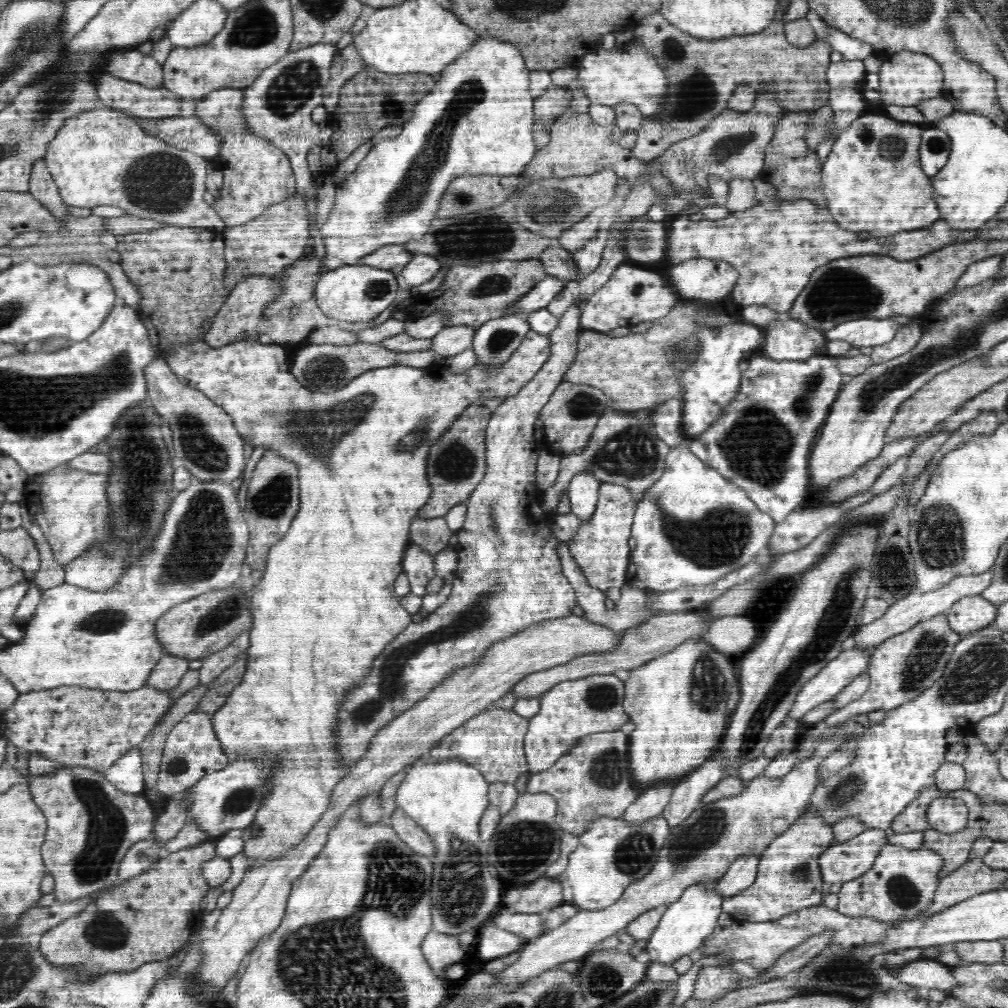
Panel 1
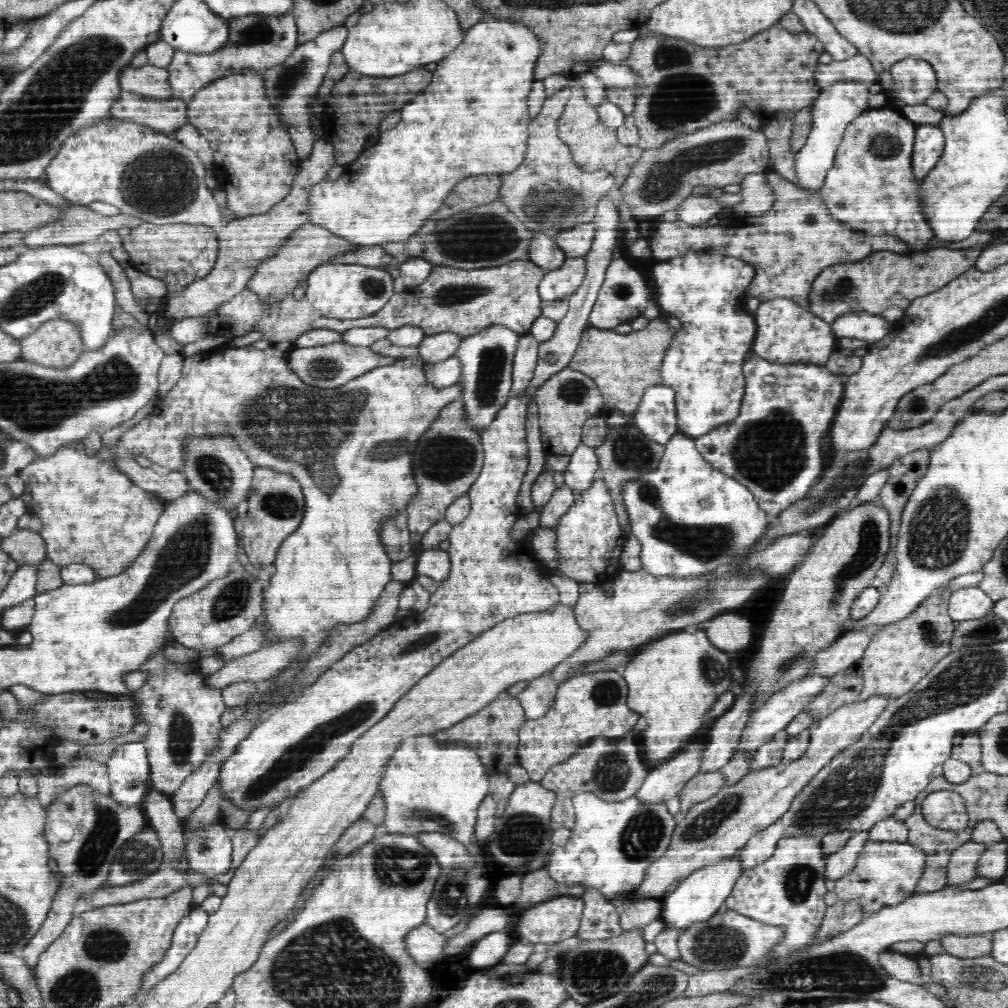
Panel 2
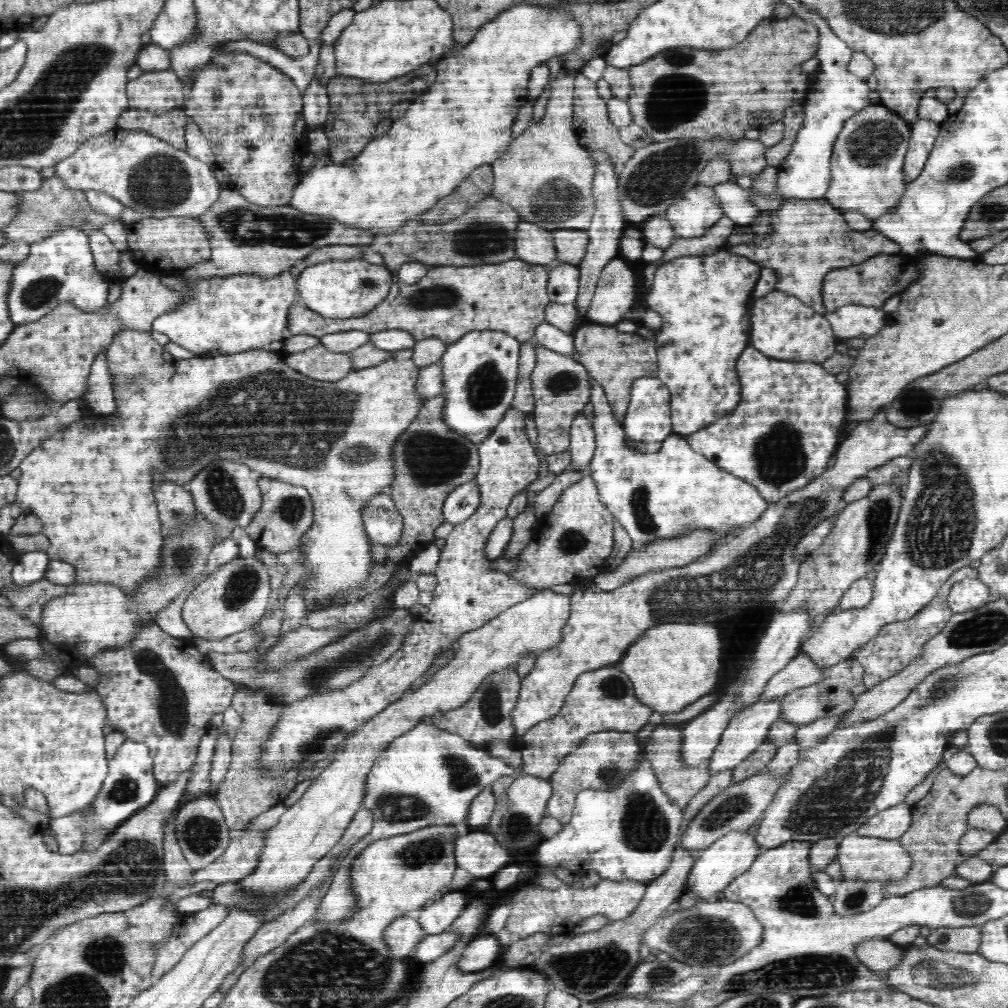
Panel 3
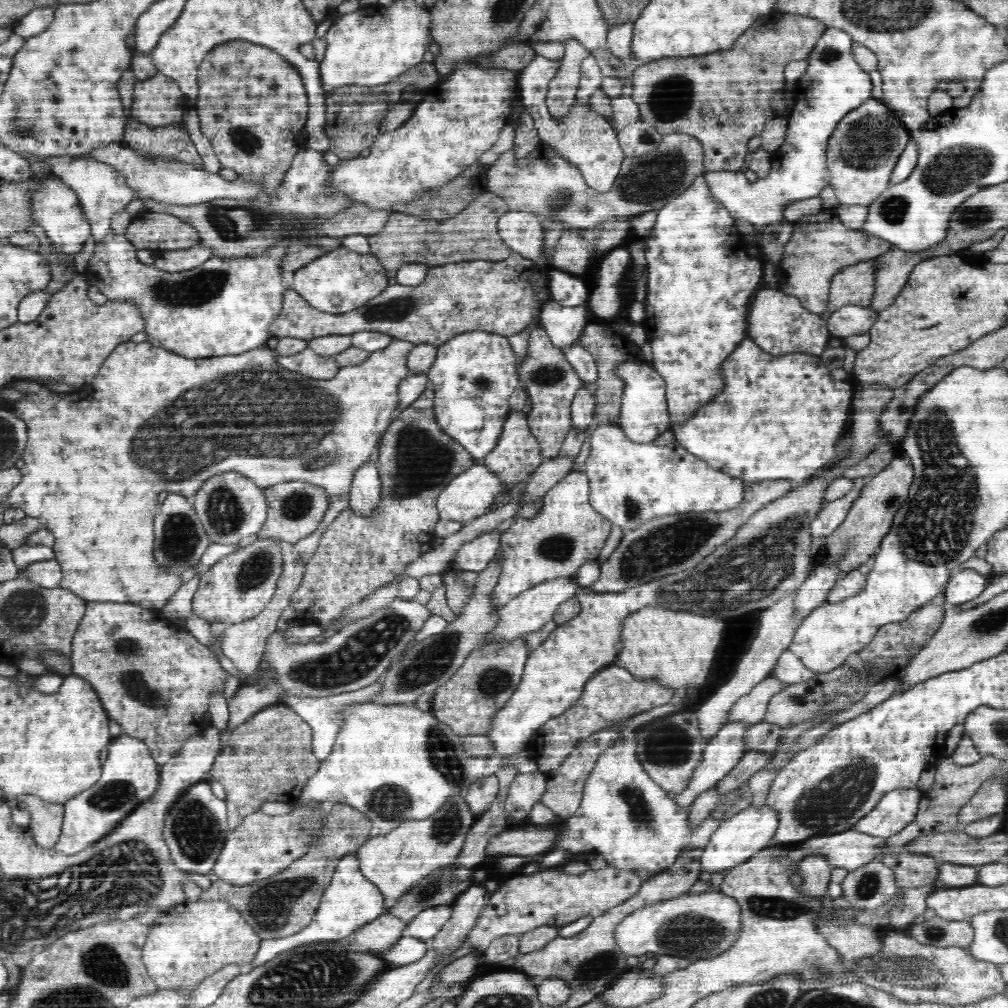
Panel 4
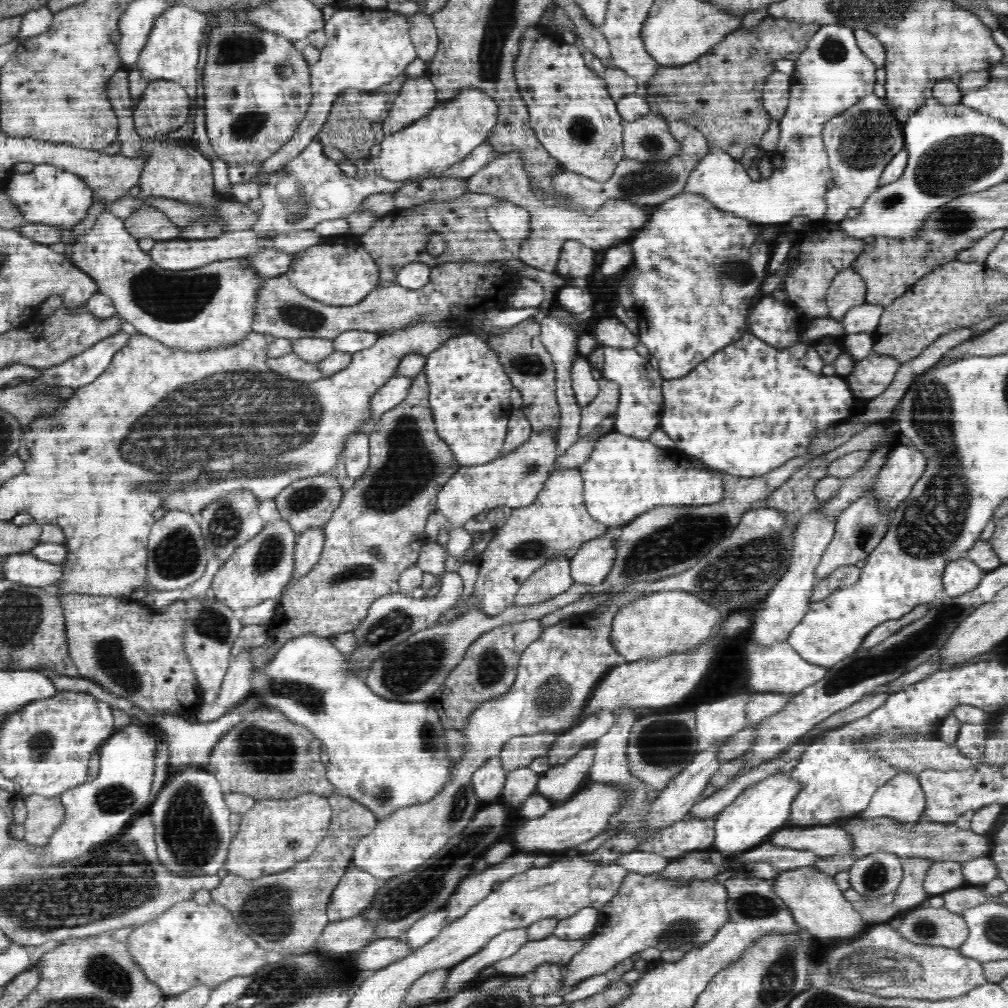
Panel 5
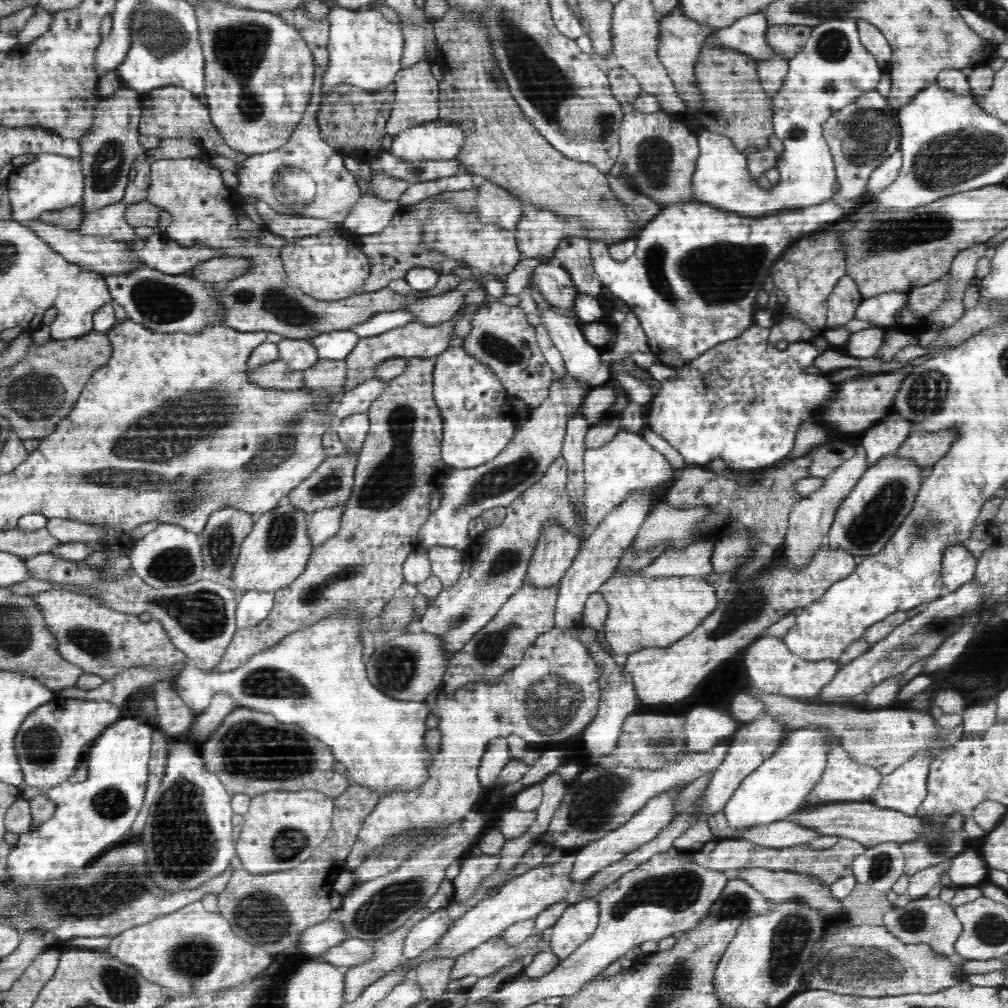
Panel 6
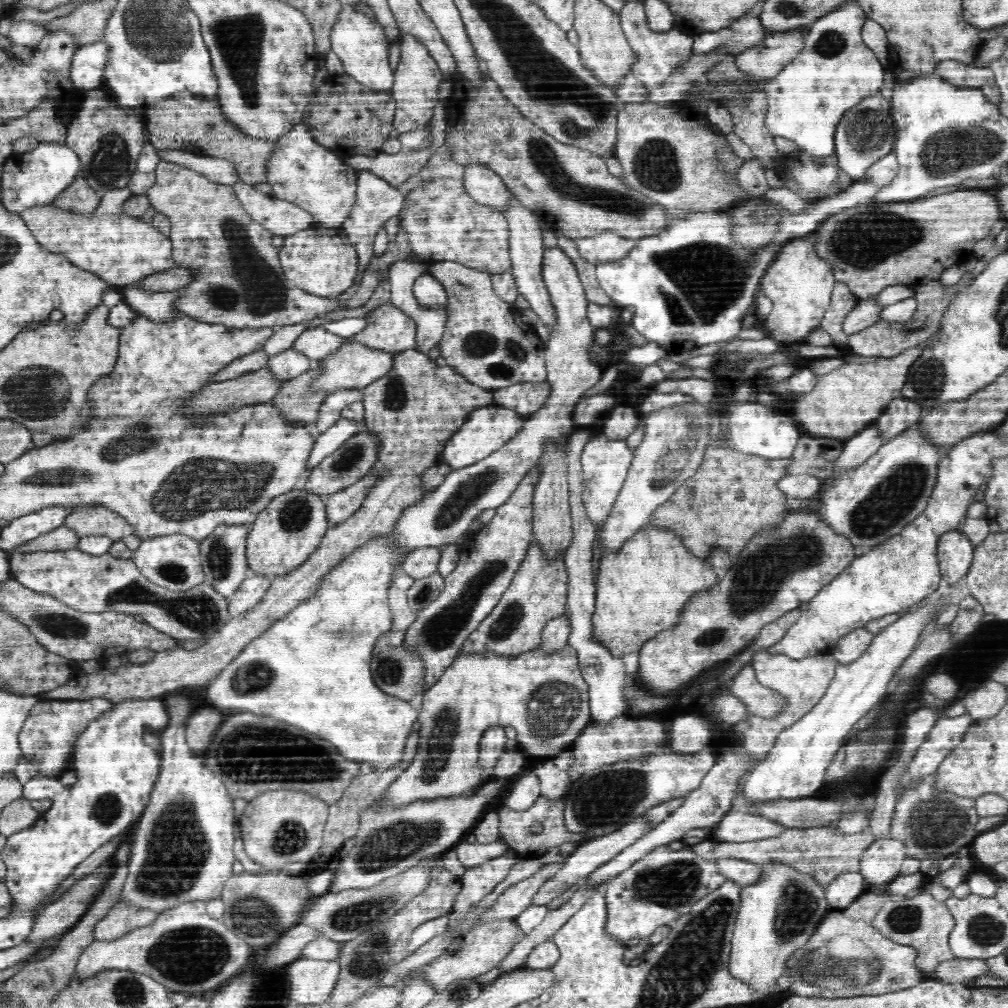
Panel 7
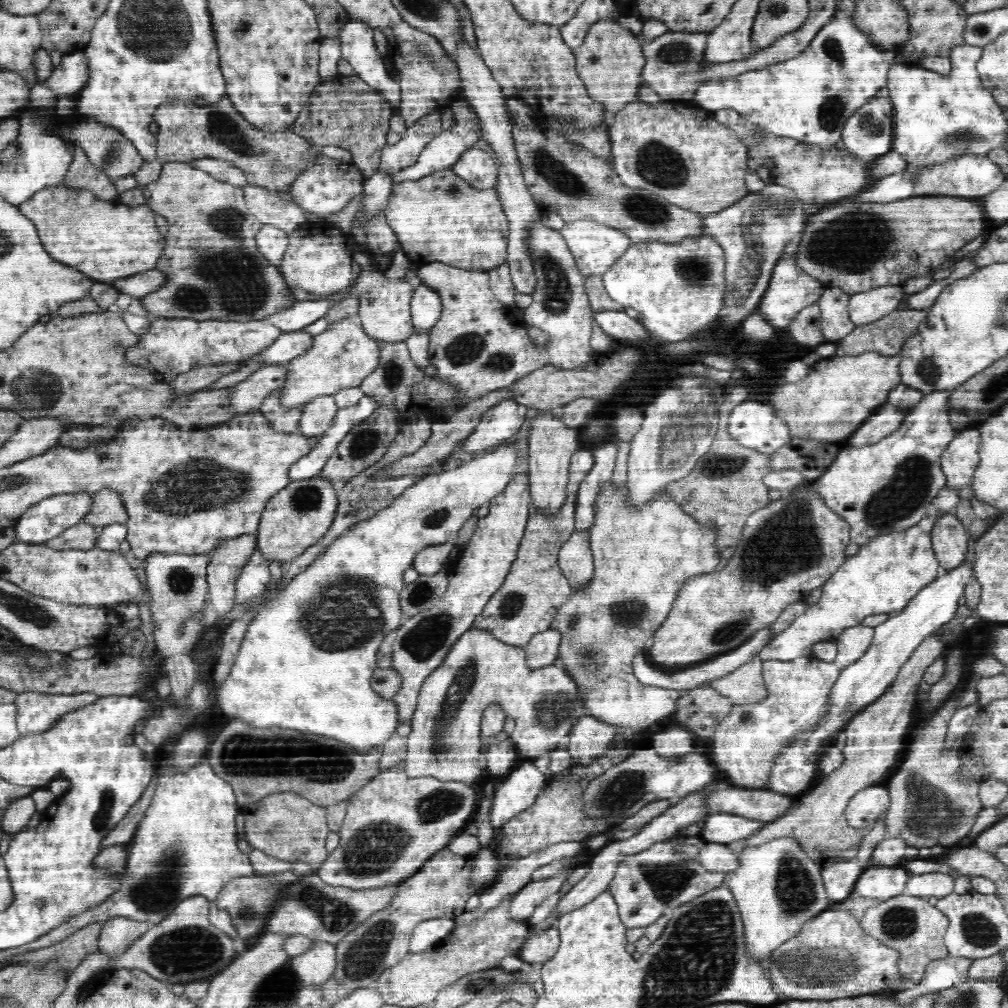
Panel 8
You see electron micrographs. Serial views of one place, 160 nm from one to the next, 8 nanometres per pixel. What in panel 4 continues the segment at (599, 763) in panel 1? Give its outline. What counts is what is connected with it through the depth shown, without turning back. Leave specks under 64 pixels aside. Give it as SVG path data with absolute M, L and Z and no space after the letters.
M602 729L594 734L591 734L586 739L582 739L576 746L576 749L560 764L558 768L545 772L545 791L541 798L541 802L548 808L551 808L560 819L567 817L570 819L574 816L576 810L580 806L583 788L585 782L592 772L592 768L596 766L596 762L600 759L602 753L605 752L614 742L618 736L622 736L622 729Z

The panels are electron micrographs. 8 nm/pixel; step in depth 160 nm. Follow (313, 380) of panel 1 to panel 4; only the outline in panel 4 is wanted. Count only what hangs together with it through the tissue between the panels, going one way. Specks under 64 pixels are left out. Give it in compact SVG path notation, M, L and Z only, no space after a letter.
M310 348L290 356L276 355L276 361L284 368L313 379L330 379L340 370L340 366L333 362L333 357L317 355Z

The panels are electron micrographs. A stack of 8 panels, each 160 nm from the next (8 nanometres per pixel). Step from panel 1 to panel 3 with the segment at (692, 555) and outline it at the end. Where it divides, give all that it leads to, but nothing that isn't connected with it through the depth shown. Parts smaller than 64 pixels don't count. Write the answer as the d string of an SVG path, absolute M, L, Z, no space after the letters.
M591 376L590 387L596 448L587 475L596 482L600 502L630 535L633 548L662 538L672 540L690 530L711 530L727 542L769 507L752 484L694 452L683 435L667 436L658 452L643 452L627 444L623 425L614 417L604 389Z

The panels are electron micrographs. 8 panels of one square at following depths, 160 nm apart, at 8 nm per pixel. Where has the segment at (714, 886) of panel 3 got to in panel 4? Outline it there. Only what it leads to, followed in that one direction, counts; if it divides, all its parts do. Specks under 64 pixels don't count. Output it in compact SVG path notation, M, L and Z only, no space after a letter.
M772 805L772 808L764 806L762 810L747 807L746 810L739 811L730 820L720 823L716 832L712 833L708 844L702 850L701 870L708 872L708 874L714 874L714 872L730 870L738 864L746 862L759 850L771 846L772 838L774 838L776 830L779 828L779 822L778 809L774 805Z

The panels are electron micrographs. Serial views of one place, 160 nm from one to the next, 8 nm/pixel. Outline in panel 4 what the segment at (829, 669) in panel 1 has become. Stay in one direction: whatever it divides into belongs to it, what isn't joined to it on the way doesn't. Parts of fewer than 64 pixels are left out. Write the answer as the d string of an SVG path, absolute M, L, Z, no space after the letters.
M730 722L730 724L726 724L716 733L716 736L712 736L712 738L708 740L703 753L703 760L693 770L692 778L690 778L688 786L686 786L680 794L674 794L674 799L676 799L676 805L678 805L678 807L687 810L699 794L706 792L706 790L720 782L724 776L732 772L732 768L740 763L740 760L745 756L746 752L748 752L748 749L744 747L744 733L747 732L749 726L750 725L743 724L742 722Z

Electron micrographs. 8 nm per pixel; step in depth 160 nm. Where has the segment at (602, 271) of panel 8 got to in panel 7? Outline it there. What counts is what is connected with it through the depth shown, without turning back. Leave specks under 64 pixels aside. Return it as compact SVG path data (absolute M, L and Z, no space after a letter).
M609 231L576 238L574 243L580 258L595 266L624 258L636 246L634 240L624 239L619 234Z

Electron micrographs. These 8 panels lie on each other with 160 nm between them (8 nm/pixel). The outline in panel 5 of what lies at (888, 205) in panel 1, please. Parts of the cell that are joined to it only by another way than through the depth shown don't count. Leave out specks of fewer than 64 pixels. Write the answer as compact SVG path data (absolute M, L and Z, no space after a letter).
M873 92L868 93L824 124L822 130L823 143L829 156L829 165L833 172L834 186L827 194L828 222L838 224L846 216L848 210L861 208L876 189L880 187L882 170L904 149L904 133L902 123L892 116L885 98L879 98Z

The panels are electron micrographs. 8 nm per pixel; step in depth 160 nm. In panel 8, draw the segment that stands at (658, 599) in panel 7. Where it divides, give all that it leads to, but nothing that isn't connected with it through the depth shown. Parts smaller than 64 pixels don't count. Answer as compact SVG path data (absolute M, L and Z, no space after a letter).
M608 484L608 486L604 486L604 492L601 492L601 488L597 492L596 501L593 502L592 525L590 525L590 532L587 532L587 534L589 535L589 546L593 556L593 572L591 573L591 577L581 587L570 592L567 599L557 606L553 612L552 621L549 622L549 630L559 632L561 636L555 663L556 666L564 670L565 674L568 674L569 678L578 686L582 707L586 709L586 712L589 711L589 716L606 724L612 724L613 727L622 726L622 728L630 728L634 734L640 734L640 732L644 732L646 728L650 728L652 724L656 724L656 720L662 720L662 718L666 718L666 716L670 718L670 714L673 714L677 708L678 698L680 698L684 692L642 685L633 675L634 657L646 652L648 647L650 647L650 642L654 638L656 631L659 630L662 623L666 620L668 612L672 610L676 596L678 596L678 592L680 592L680 588L682 588L682 584L684 584L689 577L696 576L696 574L700 573L714 572L716 567L718 567L720 550L715 544L715 540L718 538L718 525L716 525L714 521L702 523L702 521L696 520L690 513L684 512L682 505L680 505L674 497L668 495L666 490L657 491L648 501L634 507L634 505L630 503L630 490L626 490L626 488L614 490L614 486Z

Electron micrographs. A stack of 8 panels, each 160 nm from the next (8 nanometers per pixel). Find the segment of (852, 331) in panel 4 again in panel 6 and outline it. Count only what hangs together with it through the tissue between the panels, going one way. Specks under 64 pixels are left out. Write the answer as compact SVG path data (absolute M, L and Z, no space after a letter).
M902 289L882 292L876 296L863 299L856 307L854 318L869 322L874 328L893 329L896 327L894 315L909 299L909 293Z

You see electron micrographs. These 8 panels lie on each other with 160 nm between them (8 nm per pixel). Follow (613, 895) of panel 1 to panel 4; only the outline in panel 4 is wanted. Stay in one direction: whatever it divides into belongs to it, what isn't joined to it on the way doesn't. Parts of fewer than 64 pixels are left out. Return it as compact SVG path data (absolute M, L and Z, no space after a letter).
M624 728L622 736L618 736L616 742L601 754L585 782L580 806L569 819L567 832L562 833L560 840L552 847L553 851L559 848L572 855L597 853L604 858L607 866L628 871L646 870L653 876L664 868L670 868L682 850L690 847L704 848L708 844L712 833L720 826L720 818L706 817L696 826L691 824L688 811L676 805L674 794L660 788L644 771L637 758L636 734L637 730Z

